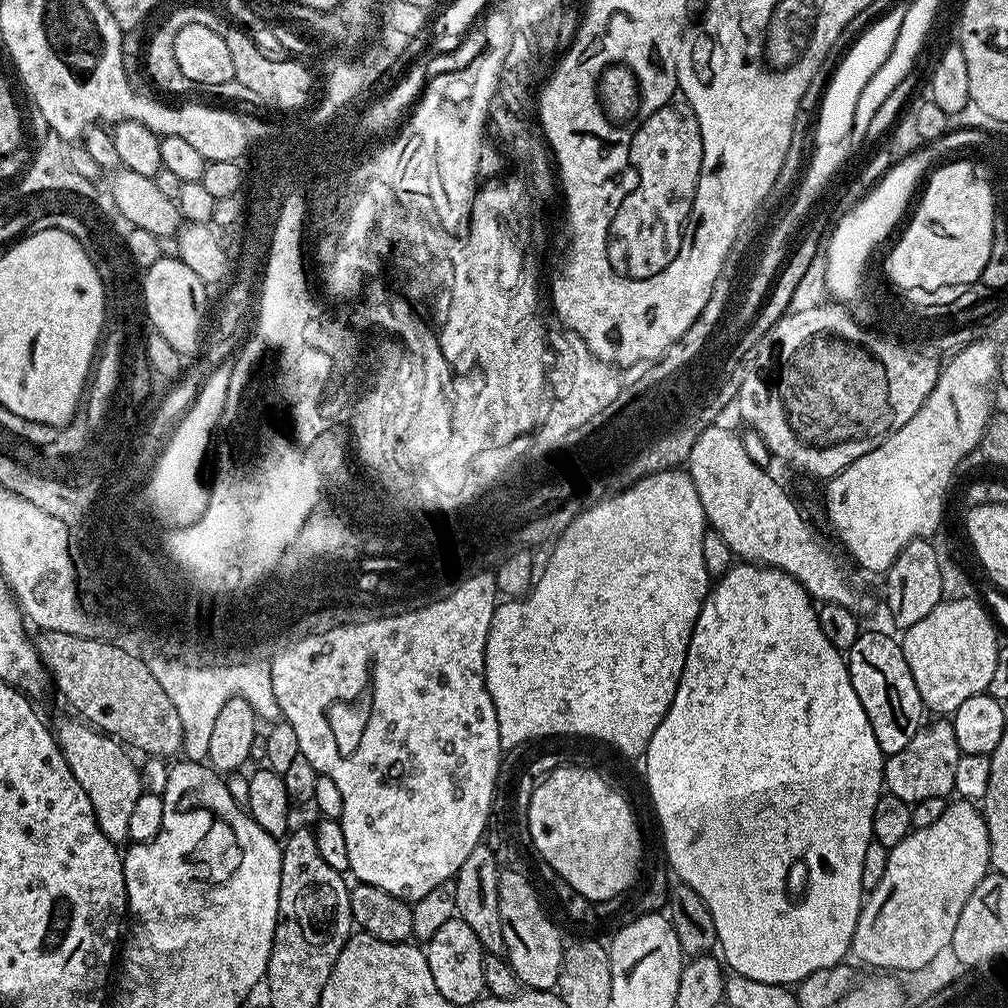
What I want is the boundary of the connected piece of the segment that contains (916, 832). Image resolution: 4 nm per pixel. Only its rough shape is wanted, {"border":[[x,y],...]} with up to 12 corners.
{"border":[[955,799],[889,849],[851,955],[920,970],[952,944],[991,860]]}

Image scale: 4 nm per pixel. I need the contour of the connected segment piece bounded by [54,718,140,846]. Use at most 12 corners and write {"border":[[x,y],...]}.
{"border":[[55,725],[102,834],[129,839],[140,772],[113,737]]}

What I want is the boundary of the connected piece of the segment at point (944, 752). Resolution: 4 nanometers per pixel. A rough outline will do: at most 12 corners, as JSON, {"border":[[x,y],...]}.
{"border":[[925,723],[884,761],[910,805],[947,797],[962,753],[951,723]]}

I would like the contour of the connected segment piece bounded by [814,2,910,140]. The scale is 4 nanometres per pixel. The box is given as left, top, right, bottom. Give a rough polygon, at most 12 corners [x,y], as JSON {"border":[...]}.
{"border":[[897,2],[839,57],[814,130],[850,128],[862,86],[894,50],[909,5]]}

